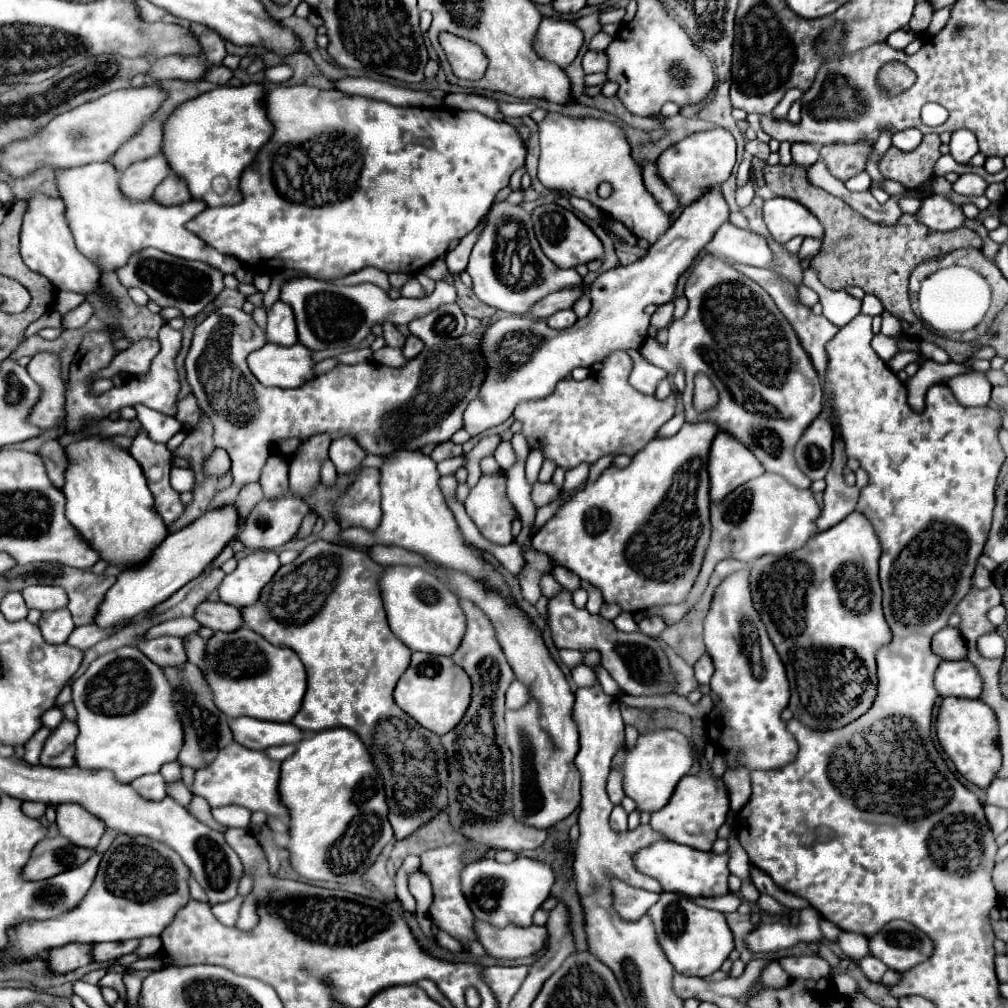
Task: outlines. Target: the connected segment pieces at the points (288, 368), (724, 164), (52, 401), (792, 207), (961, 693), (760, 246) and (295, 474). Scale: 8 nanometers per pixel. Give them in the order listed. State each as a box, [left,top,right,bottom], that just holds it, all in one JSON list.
[[247,342,315,388],[657,128,735,204],[27,352,65,429],[763,198,825,244],[935,660,983,698],[705,222,773,268],[289,434,331,498]]

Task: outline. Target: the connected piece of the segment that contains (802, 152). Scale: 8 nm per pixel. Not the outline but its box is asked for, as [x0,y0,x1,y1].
[791,144,819,168]

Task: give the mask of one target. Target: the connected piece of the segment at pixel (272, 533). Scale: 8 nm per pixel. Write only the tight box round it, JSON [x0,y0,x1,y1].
[239,496,309,550]

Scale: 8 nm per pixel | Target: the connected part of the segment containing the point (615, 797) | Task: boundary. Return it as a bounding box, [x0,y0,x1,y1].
[607,770,623,804]

